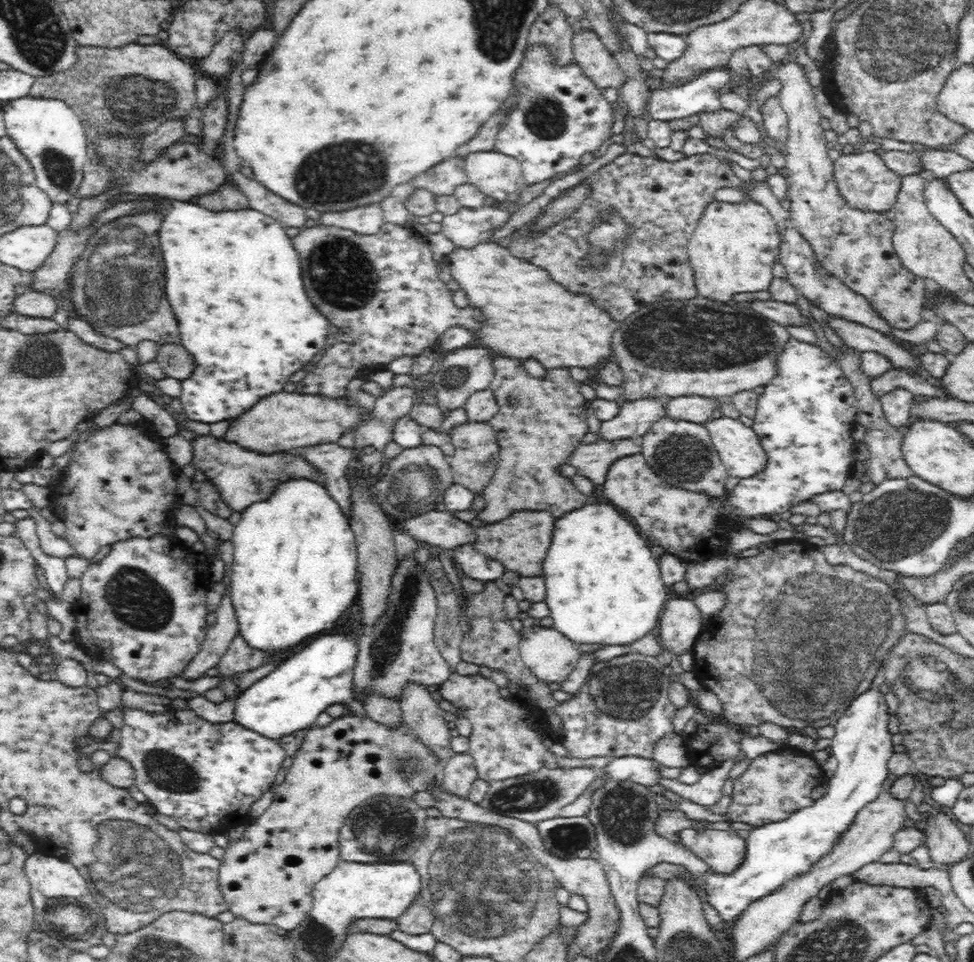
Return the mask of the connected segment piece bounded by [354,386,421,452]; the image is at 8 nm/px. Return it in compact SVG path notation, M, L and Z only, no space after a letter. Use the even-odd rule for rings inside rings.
M393 387L377 397L375 407L368 419L356 428L355 449L374 448L383 451L393 441L392 426L396 418L408 415L413 404L421 399L418 387Z

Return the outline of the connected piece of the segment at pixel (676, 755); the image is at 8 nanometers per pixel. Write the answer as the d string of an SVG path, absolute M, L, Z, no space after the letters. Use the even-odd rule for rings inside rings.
M670 734L669 736L658 738L654 742L651 758L658 762L658 764L670 768L689 766L691 763L687 758L685 736Z

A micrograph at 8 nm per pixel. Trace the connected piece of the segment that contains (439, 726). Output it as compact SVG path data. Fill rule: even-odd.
M406 683L396 699L404 723L412 727L419 738L438 754L440 760L445 762L452 758L452 737L444 720L446 705L435 699L433 690L426 690L426 685L420 683Z

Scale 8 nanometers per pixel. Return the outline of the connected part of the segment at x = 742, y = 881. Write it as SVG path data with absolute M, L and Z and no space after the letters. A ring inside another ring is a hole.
M882 664L878 671L877 678L874 679L873 685L868 690L862 692L854 698L847 710L841 715L836 722L835 736L831 739L831 754L838 760L837 770L830 780L825 780L828 786L828 792L822 798L815 800L812 806L806 809L797 810L792 816L780 822L771 822L767 825L755 826L750 831L748 838L745 840L745 854L736 870L726 873L718 873L710 870L704 874L704 892L706 892L706 902L718 912L718 916L731 924L735 918L744 910L748 903L758 900L772 891L778 890L784 882L794 878L796 874L802 874L808 870L812 862L828 854L832 850L836 838L852 824L853 818L859 813L864 806L870 805L882 793L883 782L888 778L888 759L893 755L892 734L888 731L888 706L884 694L878 690L879 684L883 681L885 669Z

